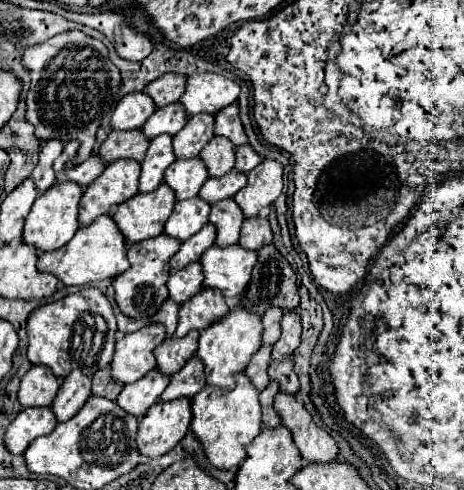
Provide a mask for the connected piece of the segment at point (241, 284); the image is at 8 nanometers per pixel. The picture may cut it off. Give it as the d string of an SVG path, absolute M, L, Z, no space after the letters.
M212 244L200 258L204 266L204 286L220 288L227 299L236 297L247 288L256 260L258 254L240 244L232 244L230 248Z

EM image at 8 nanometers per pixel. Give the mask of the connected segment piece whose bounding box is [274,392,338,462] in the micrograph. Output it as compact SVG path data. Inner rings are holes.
M278 392L274 408L282 416L282 424L292 430L294 444L306 462L330 462L336 458L338 446L334 438L312 420L312 414L296 394Z

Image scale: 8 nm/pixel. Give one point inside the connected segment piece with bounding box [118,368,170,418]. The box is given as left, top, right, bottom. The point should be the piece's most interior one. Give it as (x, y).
(136, 398)

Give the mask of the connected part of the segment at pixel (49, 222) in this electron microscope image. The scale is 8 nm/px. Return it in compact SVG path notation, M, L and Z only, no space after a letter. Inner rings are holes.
M70 180L66 184L56 182L52 188L42 192L36 198L30 214L26 216L22 240L26 244L36 246L40 252L50 252L50 250L56 250L56 248L68 244L80 226L78 224L78 204L80 204L82 194L84 194L84 190L78 188L78 184L70 184Z

